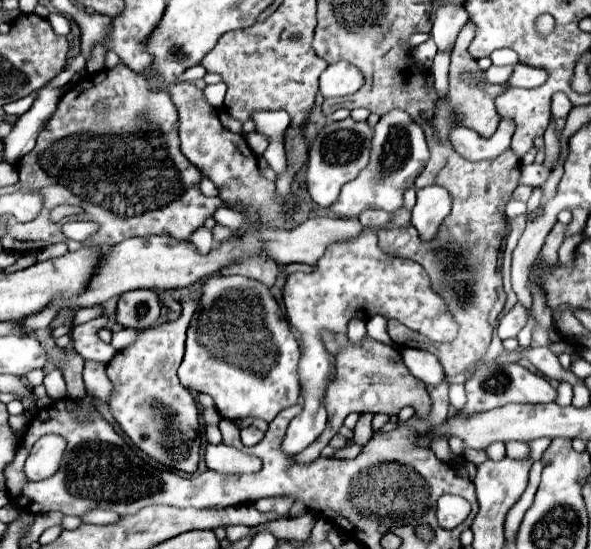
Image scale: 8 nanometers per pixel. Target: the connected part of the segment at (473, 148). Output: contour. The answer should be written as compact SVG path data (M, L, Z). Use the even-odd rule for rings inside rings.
M501 119L495 135L489 139L477 135L473 129L463 127L463 125L453 125L449 131L449 141L453 149L471 161L485 161L485 159L495 159L503 151L509 149L513 137L513 123L507 119Z

